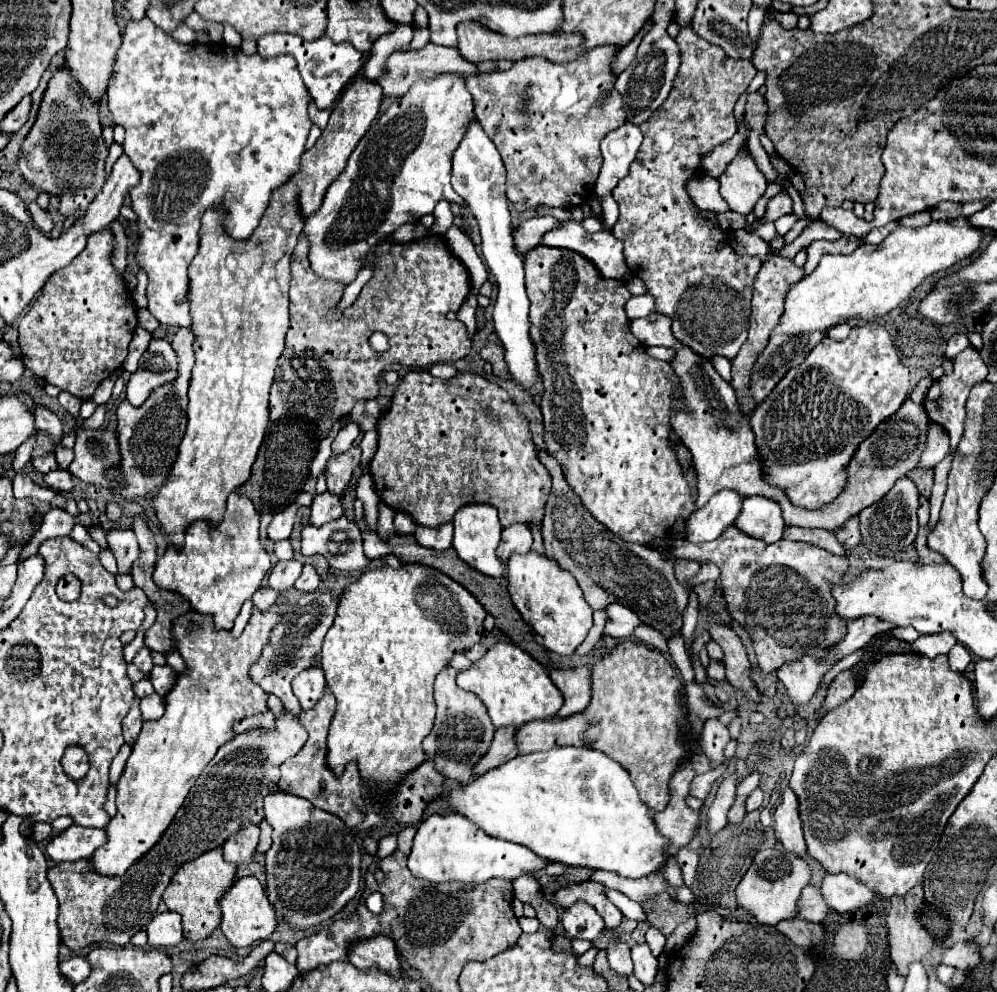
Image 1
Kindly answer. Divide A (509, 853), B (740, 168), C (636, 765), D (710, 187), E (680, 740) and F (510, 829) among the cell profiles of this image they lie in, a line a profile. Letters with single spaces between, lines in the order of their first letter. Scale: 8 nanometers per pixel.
A
B
C E
D
F

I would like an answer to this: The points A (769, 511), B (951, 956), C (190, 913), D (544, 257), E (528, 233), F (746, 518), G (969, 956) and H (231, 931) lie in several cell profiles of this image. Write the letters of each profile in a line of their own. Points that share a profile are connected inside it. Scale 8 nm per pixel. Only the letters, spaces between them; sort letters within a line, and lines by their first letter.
A F
B G
C
D
E
H

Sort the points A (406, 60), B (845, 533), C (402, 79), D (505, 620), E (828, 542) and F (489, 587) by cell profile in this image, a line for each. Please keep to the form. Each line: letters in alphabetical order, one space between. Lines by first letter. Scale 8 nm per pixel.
A C
B
D F
E

